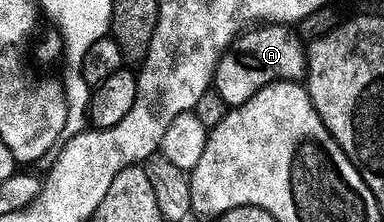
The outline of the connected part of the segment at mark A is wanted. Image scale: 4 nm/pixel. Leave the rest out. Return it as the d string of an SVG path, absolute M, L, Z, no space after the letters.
M265 24L263 27L253 28L251 31L245 32L220 58L220 64L216 67L214 89L229 107L244 105L250 99L254 99L254 95L258 95L258 91L262 91L268 85L275 85L278 81L300 83L305 80L308 71L306 45L305 42L300 42L298 34L292 32L296 31L286 25Z

